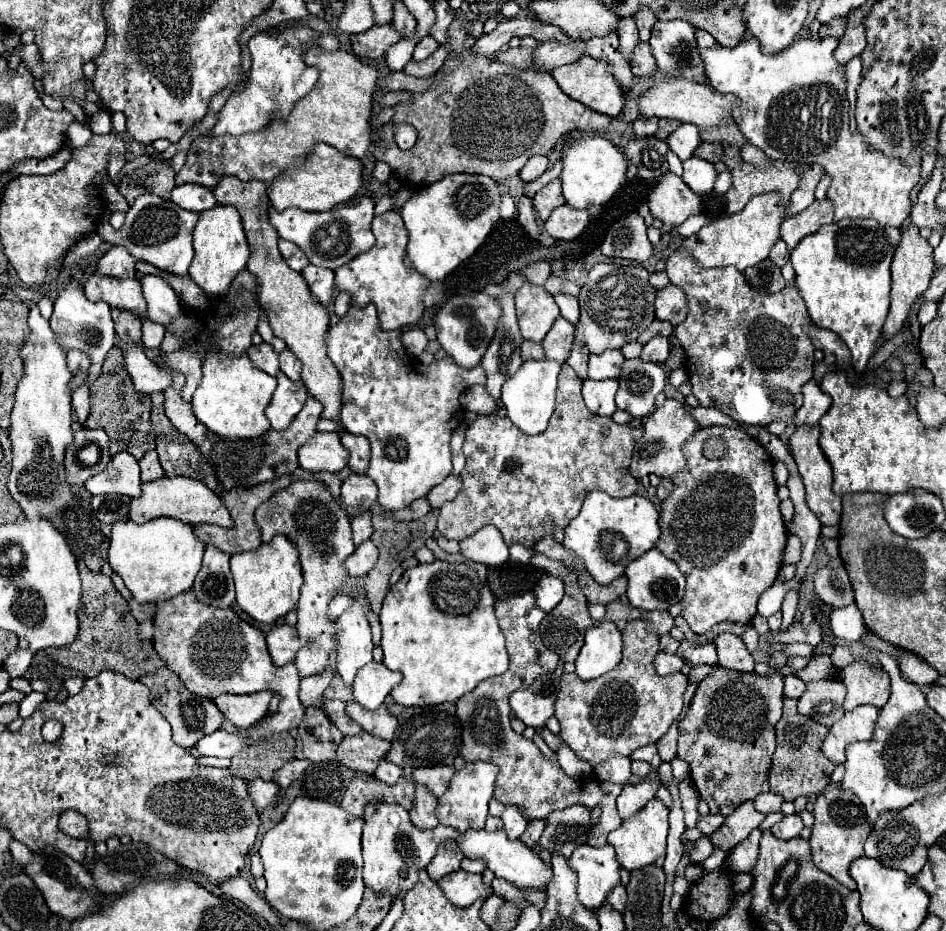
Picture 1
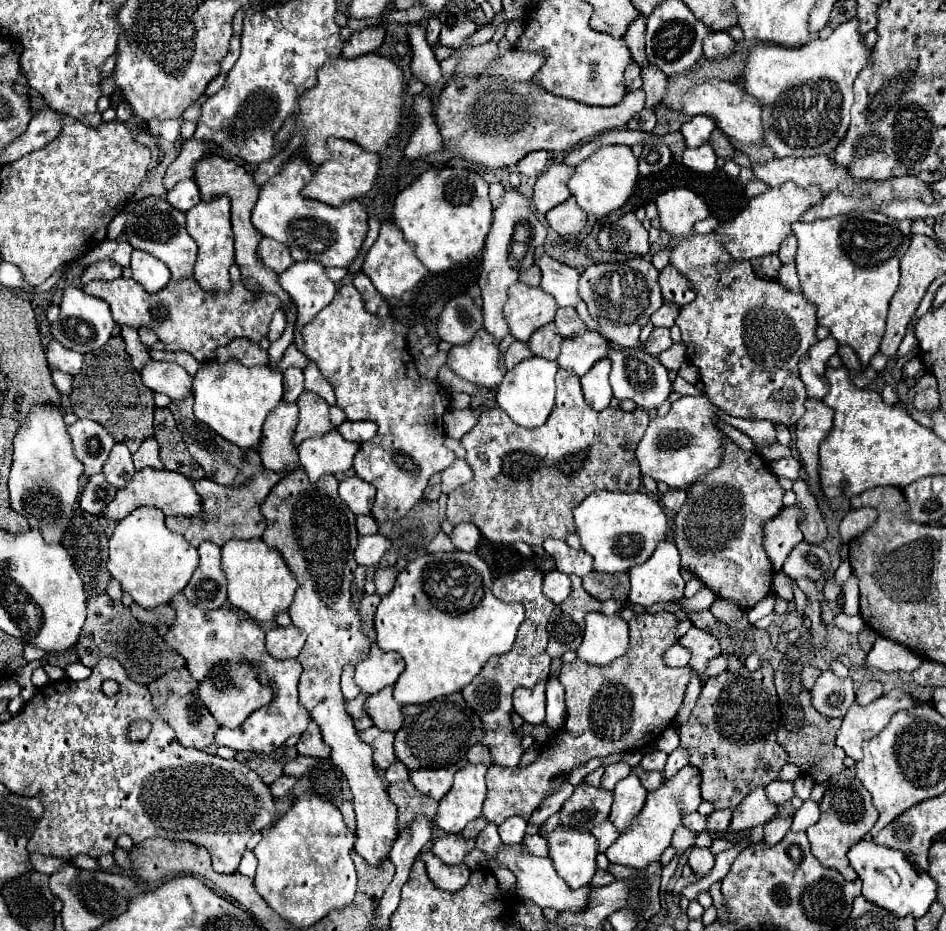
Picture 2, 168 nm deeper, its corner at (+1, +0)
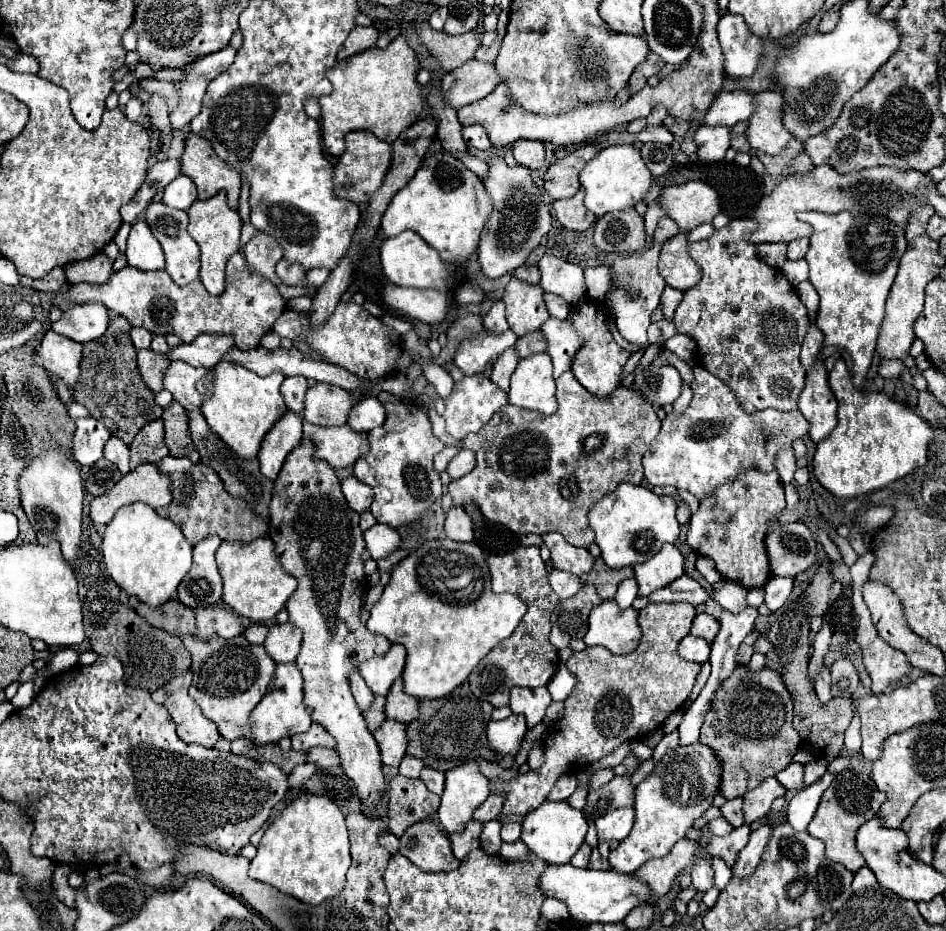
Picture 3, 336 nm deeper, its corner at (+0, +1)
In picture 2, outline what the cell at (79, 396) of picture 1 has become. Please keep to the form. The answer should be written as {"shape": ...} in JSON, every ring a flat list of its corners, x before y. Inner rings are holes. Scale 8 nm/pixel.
{"shape":[[51,340,47,344,45,354,47,354,49,368,57,368,57,370,67,372,71,376,75,376,83,366,83,356,79,352,73,352,73,350,61,346,57,340]]}

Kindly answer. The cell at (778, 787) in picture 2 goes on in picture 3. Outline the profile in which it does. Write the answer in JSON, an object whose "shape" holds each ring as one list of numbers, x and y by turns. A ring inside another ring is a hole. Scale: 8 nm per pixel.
{"shape":[[790,763,784,771,780,771,776,775,778,783,784,787,784,789,800,789,802,787,802,779,804,779,804,765,800,763]]}

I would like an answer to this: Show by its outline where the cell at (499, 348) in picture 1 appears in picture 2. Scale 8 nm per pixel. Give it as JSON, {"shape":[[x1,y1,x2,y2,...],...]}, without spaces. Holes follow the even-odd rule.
{"shape":[[505,188,499,208,493,212,495,220,491,226,491,232,485,240,483,248,483,260,481,260,481,274,479,274,479,288,483,298,483,320,487,332,491,332,497,342,503,340,505,334,509,334,509,326,503,320,503,306,507,300,507,288,517,282,519,268,531,268,533,266,533,252,535,246,541,246,545,242,547,230,537,220,535,212,531,210,531,202,527,196,523,196,515,188]]}

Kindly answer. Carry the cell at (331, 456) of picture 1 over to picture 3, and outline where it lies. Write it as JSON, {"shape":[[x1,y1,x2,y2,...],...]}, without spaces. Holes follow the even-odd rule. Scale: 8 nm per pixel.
{"shape":[[306,423,304,425,304,439,312,441,316,451,314,459,326,461,334,469,342,469,354,465,354,461,364,455,368,447,368,435,356,433,350,427,316,427]]}

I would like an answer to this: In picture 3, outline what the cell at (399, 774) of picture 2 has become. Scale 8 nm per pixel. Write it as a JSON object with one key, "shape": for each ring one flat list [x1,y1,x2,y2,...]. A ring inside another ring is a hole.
{"shape":[[404,757,400,767,398,767,398,773,400,775,406,775,406,777,418,777,420,775,420,769,424,767,424,763,420,759,414,759,414,757]]}

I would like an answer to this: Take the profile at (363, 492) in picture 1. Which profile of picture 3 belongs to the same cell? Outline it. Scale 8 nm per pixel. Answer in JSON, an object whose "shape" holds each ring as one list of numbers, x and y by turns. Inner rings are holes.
{"shape":[[350,475,348,479,342,481,342,493,348,501,348,505,356,511,356,513,362,513,362,511,368,511,370,505,372,505,372,487,368,487,366,483,358,481,354,475]]}

